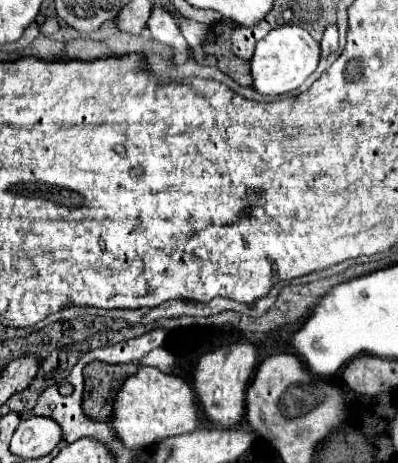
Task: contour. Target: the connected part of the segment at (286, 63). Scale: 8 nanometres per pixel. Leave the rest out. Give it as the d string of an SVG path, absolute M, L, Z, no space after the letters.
M283 25L273 29L255 47L255 55L249 61L253 89L263 97L279 97L297 89L319 65L319 43L301 25Z

